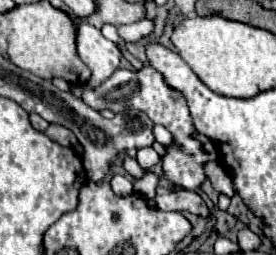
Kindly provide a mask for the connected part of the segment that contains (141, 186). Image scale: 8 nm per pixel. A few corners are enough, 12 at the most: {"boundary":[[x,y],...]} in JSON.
{"boundary":[[145,173],[135,180],[134,192],[155,198],[160,176]]}

